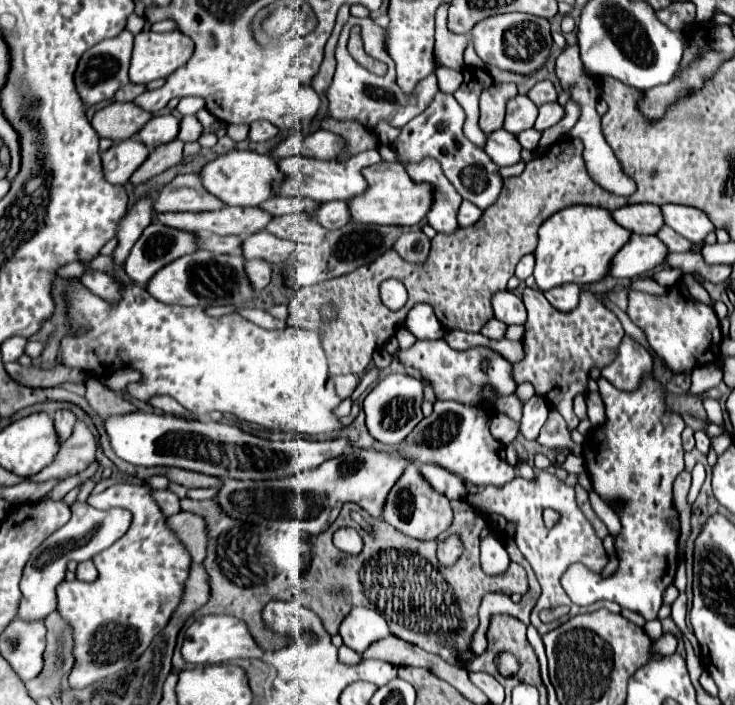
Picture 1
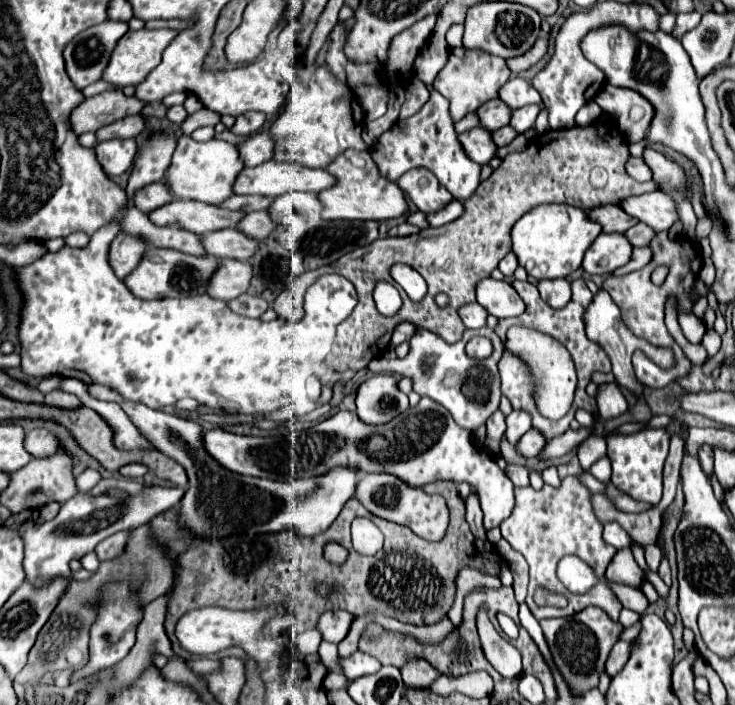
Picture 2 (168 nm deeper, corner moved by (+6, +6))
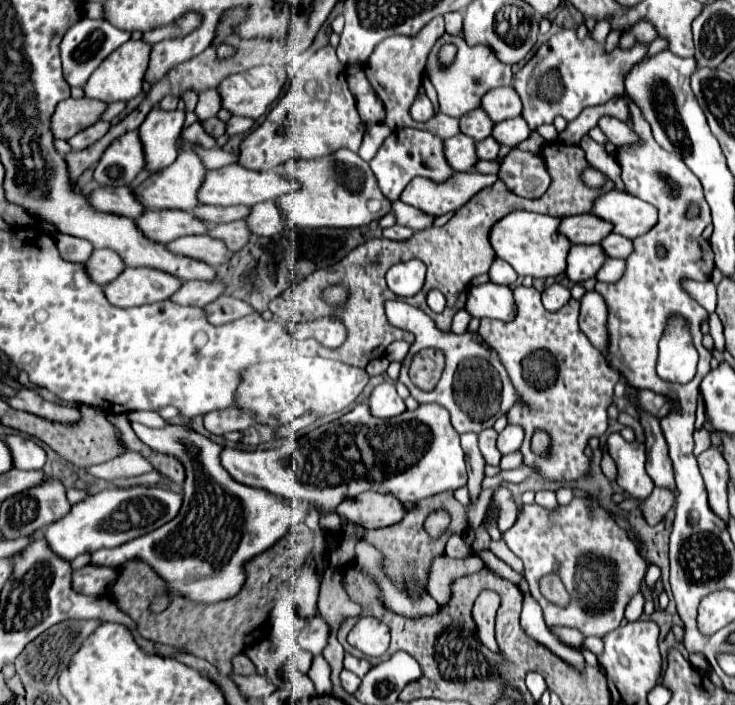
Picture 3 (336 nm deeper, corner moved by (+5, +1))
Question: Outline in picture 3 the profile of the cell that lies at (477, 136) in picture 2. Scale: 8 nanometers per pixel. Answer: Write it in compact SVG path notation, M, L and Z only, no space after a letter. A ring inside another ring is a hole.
M457 134L449 140L445 140L445 156L453 170L457 172L469 172L477 164L477 152L473 150L475 142L473 138L465 138L465 134Z

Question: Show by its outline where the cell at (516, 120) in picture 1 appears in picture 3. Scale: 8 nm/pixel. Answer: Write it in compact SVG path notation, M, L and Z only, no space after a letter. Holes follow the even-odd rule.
M477 108L477 110L471 110L469 114L465 114L461 118L461 132L471 136L473 140L483 140L487 136L491 136L493 132L493 122L489 120L489 116L485 116L485 110Z

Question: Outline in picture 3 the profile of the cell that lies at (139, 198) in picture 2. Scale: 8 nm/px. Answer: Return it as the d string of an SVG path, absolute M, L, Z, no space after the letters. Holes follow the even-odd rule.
M129 186L99 188L89 194L89 200L101 212L113 212L113 214L121 214L133 220L137 220L145 212L145 206L141 206L141 202L133 198L133 188Z

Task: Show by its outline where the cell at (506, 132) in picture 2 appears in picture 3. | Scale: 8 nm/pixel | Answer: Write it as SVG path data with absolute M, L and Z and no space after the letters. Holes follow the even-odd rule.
M489 136L481 142L477 142L477 156L481 160L495 160L499 154L499 148L501 148L501 144L493 136Z

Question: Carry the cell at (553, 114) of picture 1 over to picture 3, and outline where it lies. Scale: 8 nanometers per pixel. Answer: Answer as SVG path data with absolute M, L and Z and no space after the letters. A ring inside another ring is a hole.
M509 118L505 122L495 124L493 128L493 136L507 148L515 148L519 142L523 142L529 136L529 126L523 118Z

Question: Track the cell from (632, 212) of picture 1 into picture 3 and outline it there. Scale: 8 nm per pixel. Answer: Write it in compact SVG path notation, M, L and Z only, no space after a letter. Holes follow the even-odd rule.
M577 214L561 220L559 232L565 234L573 244L599 244L613 232L609 222L601 222L595 214Z

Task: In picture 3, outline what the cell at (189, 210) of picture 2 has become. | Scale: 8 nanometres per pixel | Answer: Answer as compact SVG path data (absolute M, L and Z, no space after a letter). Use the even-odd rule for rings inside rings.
M145 210L137 220L137 226L147 238L155 242L173 242L175 238L189 234L207 234L207 222L195 218L191 212L183 210Z

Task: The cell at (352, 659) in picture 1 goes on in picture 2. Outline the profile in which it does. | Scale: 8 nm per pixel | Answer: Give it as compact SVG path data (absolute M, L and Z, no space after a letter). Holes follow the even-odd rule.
M322 641L318 649L318 654L330 672L342 673L341 667L337 663L338 650L336 644Z

